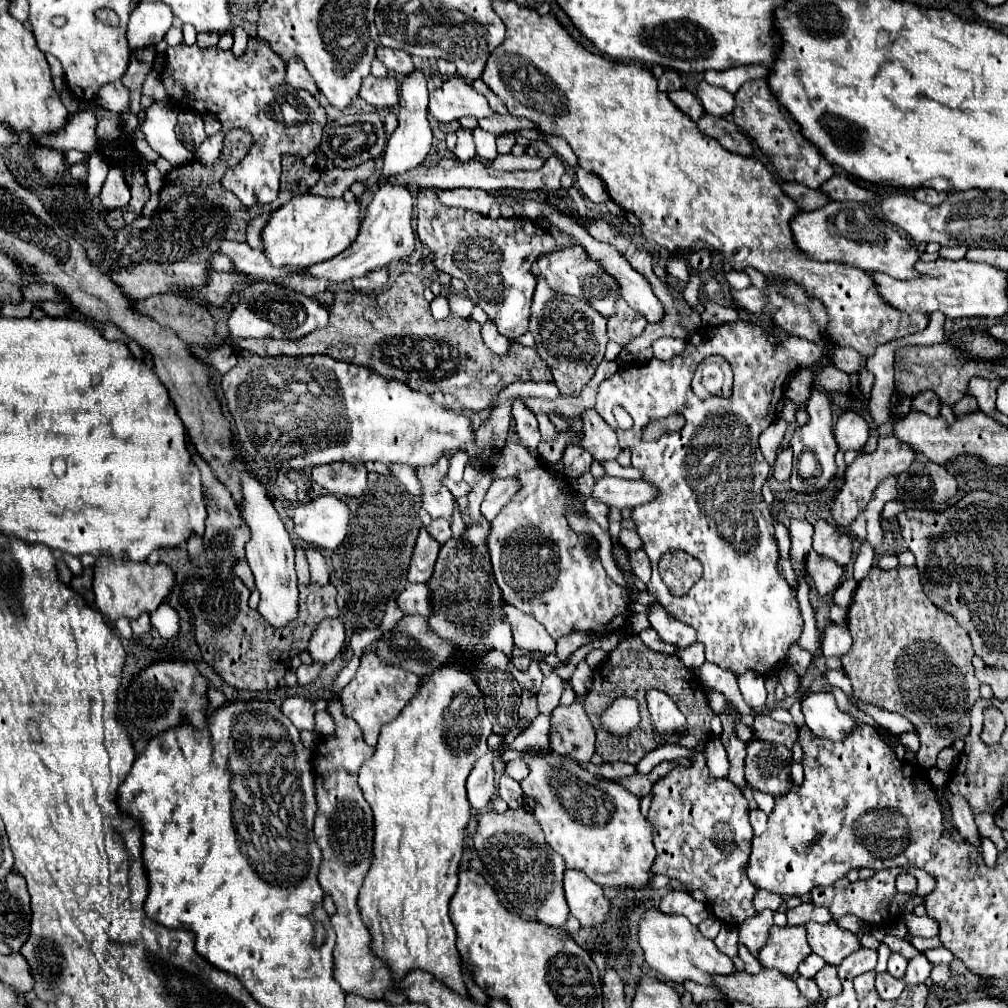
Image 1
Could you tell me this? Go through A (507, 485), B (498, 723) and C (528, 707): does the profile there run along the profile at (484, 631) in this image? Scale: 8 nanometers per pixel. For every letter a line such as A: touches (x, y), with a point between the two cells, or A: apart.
A: touches (487, 519)
B: touches (489, 650)
C: apart

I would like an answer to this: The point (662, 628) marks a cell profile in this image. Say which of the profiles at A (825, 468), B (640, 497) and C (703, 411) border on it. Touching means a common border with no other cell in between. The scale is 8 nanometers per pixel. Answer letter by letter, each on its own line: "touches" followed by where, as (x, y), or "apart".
A: apart
B: apart
C: touches (679, 620)

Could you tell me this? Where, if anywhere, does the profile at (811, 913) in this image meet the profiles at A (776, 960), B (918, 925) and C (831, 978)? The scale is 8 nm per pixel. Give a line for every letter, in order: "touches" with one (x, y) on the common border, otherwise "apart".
A: touches (796, 925)
B: apart
C: apart

